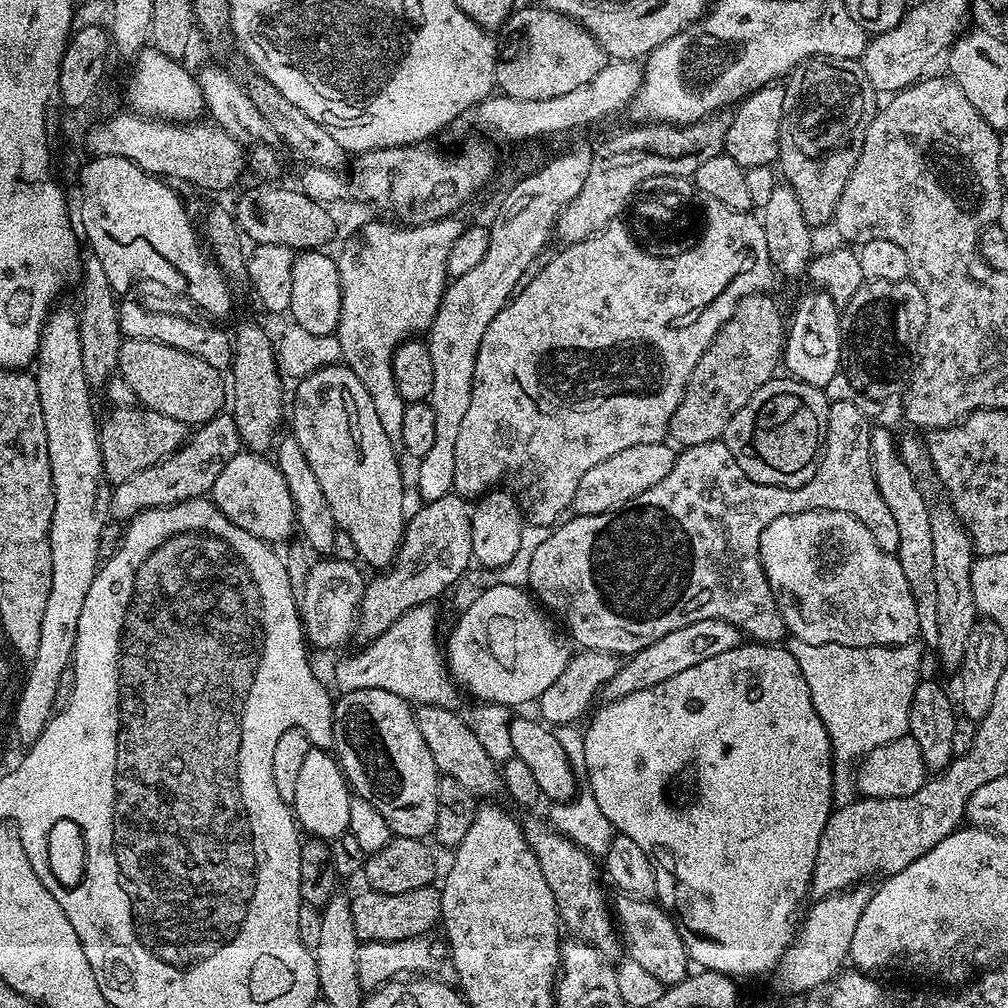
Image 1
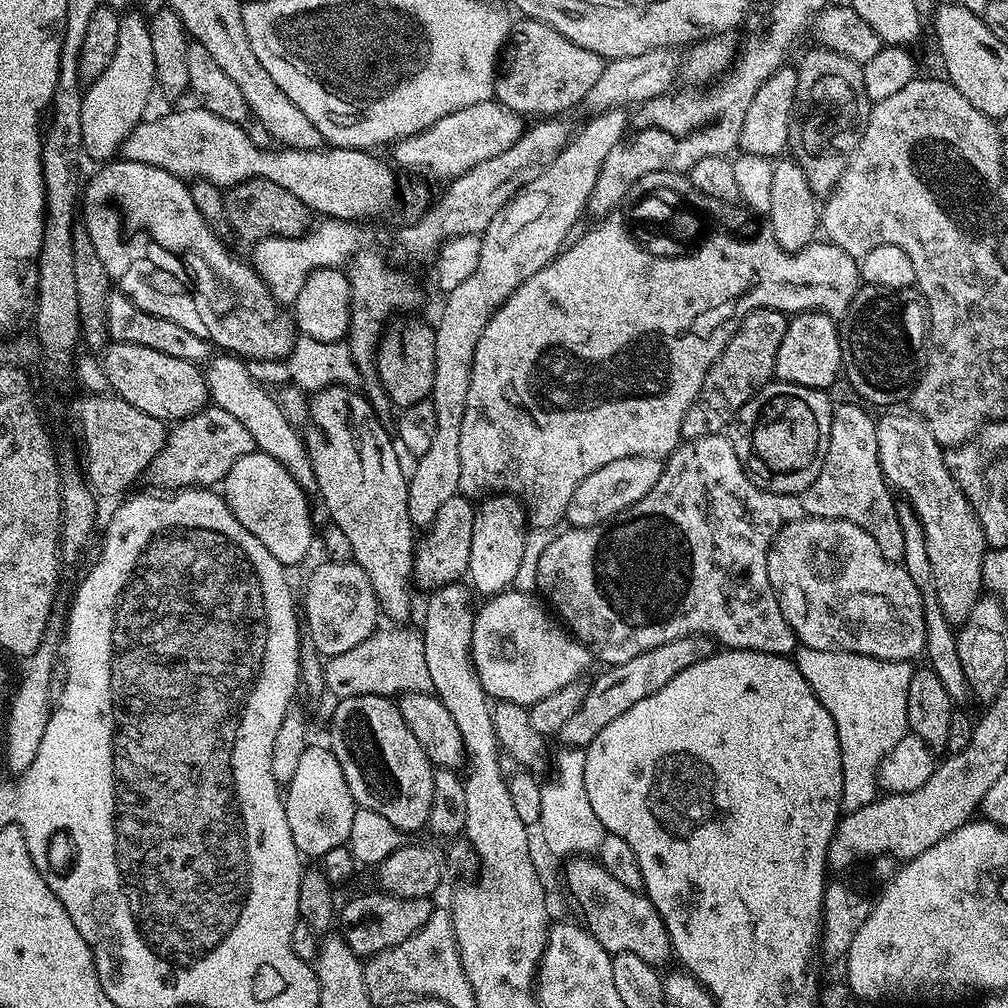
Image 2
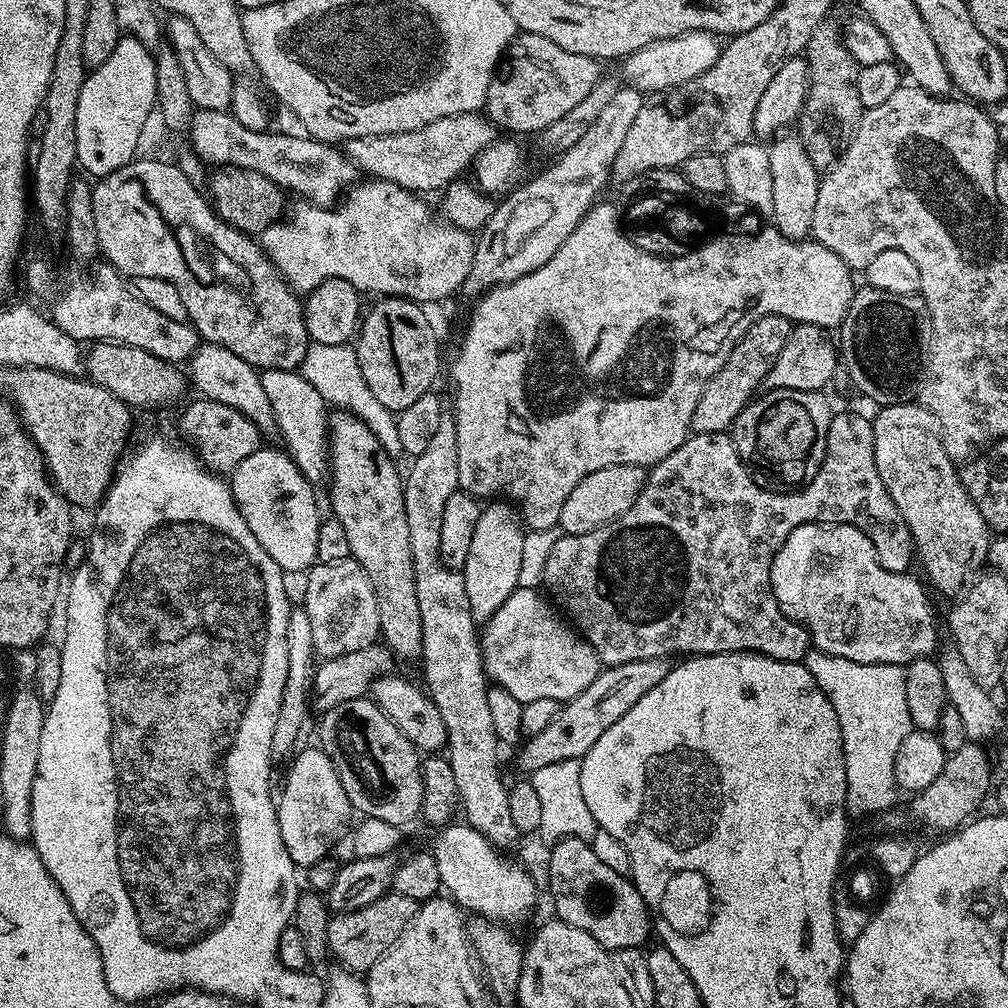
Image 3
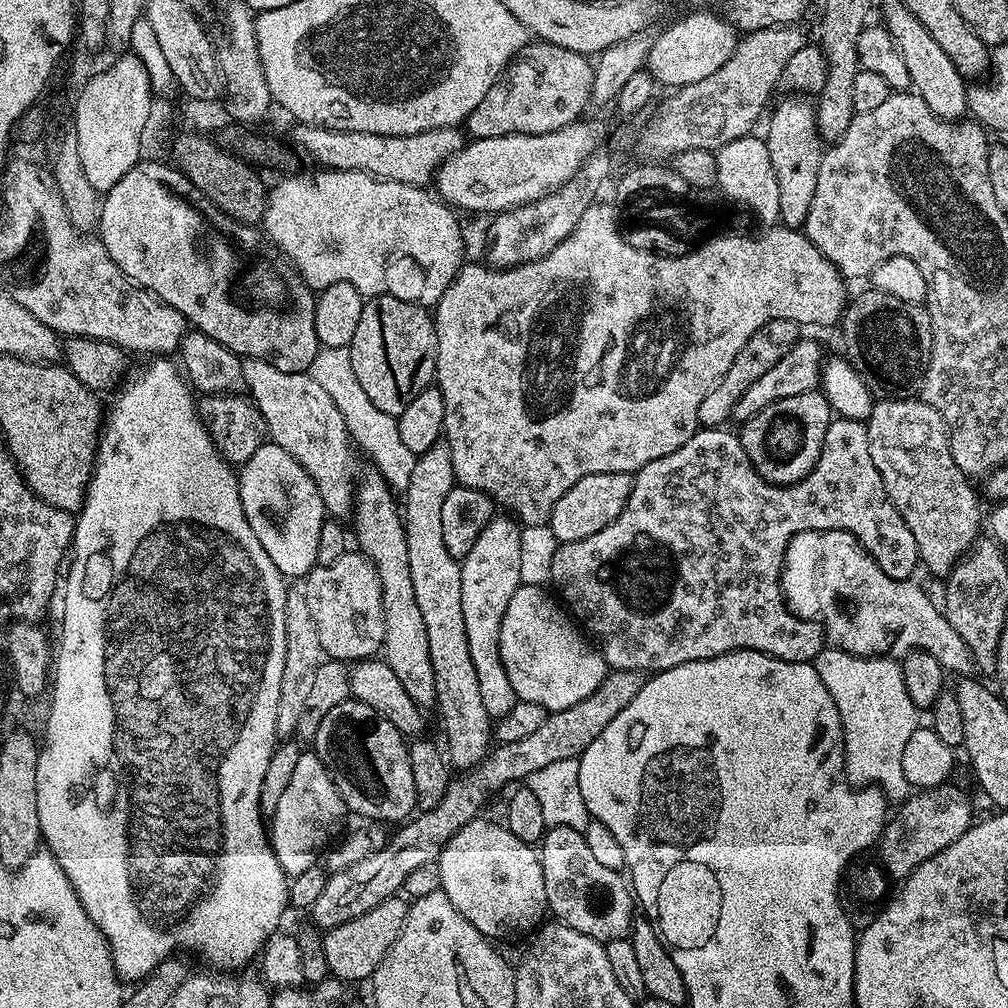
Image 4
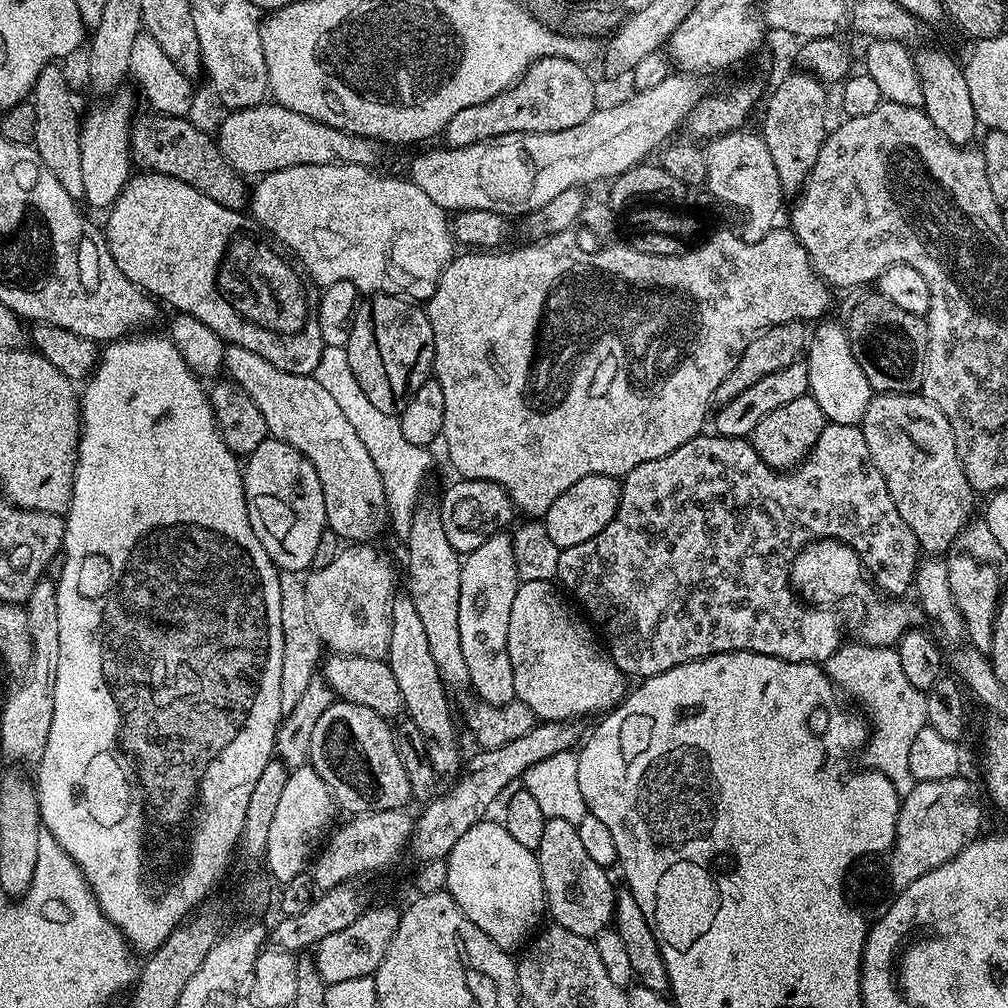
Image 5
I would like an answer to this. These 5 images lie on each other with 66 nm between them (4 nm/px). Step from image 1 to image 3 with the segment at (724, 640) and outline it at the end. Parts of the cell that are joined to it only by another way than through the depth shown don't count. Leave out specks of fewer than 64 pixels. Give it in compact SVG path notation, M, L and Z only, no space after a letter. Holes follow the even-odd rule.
M667 656L642 658L638 662L622 662L605 667L596 675L594 682L582 690L582 694L557 707L554 718L546 722L544 729L527 737L519 745L521 748L516 764L524 771L521 773L531 774L542 770L542 766L554 766L554 762L583 760L590 746L594 746L594 742L598 742L598 738L602 738L602 734L606 734L606 730L610 730L610 726L614 726L614 722L618 722L618 718L622 718L630 706L634 706L634 702L650 694L650 690L654 690L654 686L658 686L658 682L670 674L672 667L673 661Z

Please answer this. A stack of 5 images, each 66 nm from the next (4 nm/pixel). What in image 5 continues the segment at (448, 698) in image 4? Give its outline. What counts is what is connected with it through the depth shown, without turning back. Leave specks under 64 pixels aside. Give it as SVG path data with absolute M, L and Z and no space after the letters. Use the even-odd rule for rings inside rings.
M421 503L417 507L414 518L410 522L410 534L406 537L408 544L408 588L406 594L414 602L418 615L422 618L422 627L426 630L426 639L430 646L430 655L434 663L438 665L438 674L442 682L449 689L469 687L468 679L470 670L466 670L466 658L462 654L462 637L458 634L458 594L462 590L462 574L460 566L462 563L461 553L450 546L446 539L446 530L442 530L442 518L440 509L435 503Z

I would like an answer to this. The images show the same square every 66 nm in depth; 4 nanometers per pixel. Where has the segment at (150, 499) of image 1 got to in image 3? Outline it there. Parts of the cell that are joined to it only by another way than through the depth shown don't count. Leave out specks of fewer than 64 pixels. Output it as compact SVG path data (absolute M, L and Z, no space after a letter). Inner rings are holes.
M203 398L189 399L183 405L184 413L180 416L180 432L191 445L200 463L210 472L230 474L250 454L262 447L262 433L260 428L246 414L234 410L234 406L222 406L222 402L205 400Z

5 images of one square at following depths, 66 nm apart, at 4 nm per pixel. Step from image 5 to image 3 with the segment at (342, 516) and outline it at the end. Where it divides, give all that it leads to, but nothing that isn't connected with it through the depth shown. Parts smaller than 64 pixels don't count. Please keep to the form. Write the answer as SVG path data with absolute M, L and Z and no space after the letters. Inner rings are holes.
M269 368L260 372L262 390L270 398L270 410L276 419L275 431L284 439L283 447L292 461L302 470L302 474L314 486L327 481L330 476L330 449L328 446L329 405L324 403L322 394L306 382L299 371L274 370Z

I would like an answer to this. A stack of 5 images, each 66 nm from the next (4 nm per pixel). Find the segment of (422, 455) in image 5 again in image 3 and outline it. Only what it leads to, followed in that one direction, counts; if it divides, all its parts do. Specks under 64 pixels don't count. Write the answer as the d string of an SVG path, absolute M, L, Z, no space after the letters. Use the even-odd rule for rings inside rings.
M309 343L306 358L302 358L298 369L301 376L322 394L324 403L336 410L353 412L366 426L375 429L386 413L382 402L374 398L370 386L366 386L366 378L362 378L362 366L358 366L358 354L351 343L346 344L313 344Z

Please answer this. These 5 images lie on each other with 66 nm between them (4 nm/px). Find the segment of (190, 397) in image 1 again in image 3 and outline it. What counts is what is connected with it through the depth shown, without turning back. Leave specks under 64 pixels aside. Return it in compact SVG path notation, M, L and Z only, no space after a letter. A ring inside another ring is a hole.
M96 342L89 348L92 349L86 352L87 375L92 383L110 390L110 394L117 396L123 404L136 410L164 408L167 404L179 405L185 399L186 376L177 365L167 364L165 360L154 358L154 354L146 354L146 350L125 344Z

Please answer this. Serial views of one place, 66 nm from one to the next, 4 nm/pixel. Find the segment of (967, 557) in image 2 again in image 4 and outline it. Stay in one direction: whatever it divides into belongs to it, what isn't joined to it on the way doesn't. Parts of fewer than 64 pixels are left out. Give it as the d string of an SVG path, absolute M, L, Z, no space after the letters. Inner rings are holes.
M887 398L881 399L879 402L873 403L872 412L869 414L867 418L867 426L868 426L868 441L870 442L870 458L874 458L874 466L878 466L878 470L882 474L882 482L886 486L886 494L890 498L890 502L894 502L894 506L898 510L898 514L902 514L902 518L906 522L906 526L910 526L910 534L914 534L914 542L918 542L918 554L920 555L920 564L923 567L928 567L930 571L933 572L934 575L940 576L940 578L947 577L948 573L952 571L953 568L956 567L957 564L960 563L961 560L964 559L965 556L968 555L970 549L977 543L978 537L976 535L980 532L980 500L981 497L978 495L976 497L976 492L972 489L973 481L962 474L962 470L958 470L958 466L954 462L954 454L950 454L950 442L948 441L948 430L944 426L944 420L940 417L940 411L937 408L933 408L930 404L925 404L923 400L919 398L913 398L910 400L890 400Z

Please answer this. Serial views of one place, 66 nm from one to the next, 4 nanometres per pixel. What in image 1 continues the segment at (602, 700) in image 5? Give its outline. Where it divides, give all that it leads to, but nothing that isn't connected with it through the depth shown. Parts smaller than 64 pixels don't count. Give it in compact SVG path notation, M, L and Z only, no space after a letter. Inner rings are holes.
M497 584L485 592L482 592L481 597L477 599L475 603L472 603L470 609L459 613L457 618L458 620L456 625L453 626L452 633L448 636L448 644L446 640L446 668L450 673L452 680L455 681L461 689L464 687L470 695L477 696L475 698L477 701L487 702L490 704L506 704L509 706L517 706L516 704L528 704L531 700L532 703L539 701L543 692L549 689L549 687L553 685L559 677L561 677L562 672L566 670L566 666L568 665L568 661L570 659L570 651L568 652L567 646L560 641L559 634L552 629L553 621L546 615L545 609L541 607L541 605L537 603L537 601L533 599L533 597L529 595L524 588L515 588L514 586Z

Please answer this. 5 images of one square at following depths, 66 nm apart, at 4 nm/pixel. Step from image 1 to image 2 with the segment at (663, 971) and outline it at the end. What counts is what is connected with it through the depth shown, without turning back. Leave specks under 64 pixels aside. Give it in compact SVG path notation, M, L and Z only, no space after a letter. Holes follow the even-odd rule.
M580 854L565 864L568 865L564 868L564 880L568 883L568 892L573 902L584 915L583 927L591 932L609 954L638 954L642 962L653 966L661 966L668 959L673 959L670 934L658 910L643 891L635 892L630 890L630 886L622 886L622 882L618 882L618 878L614 878L614 874L610 874L610 870L606 870L599 859Z

